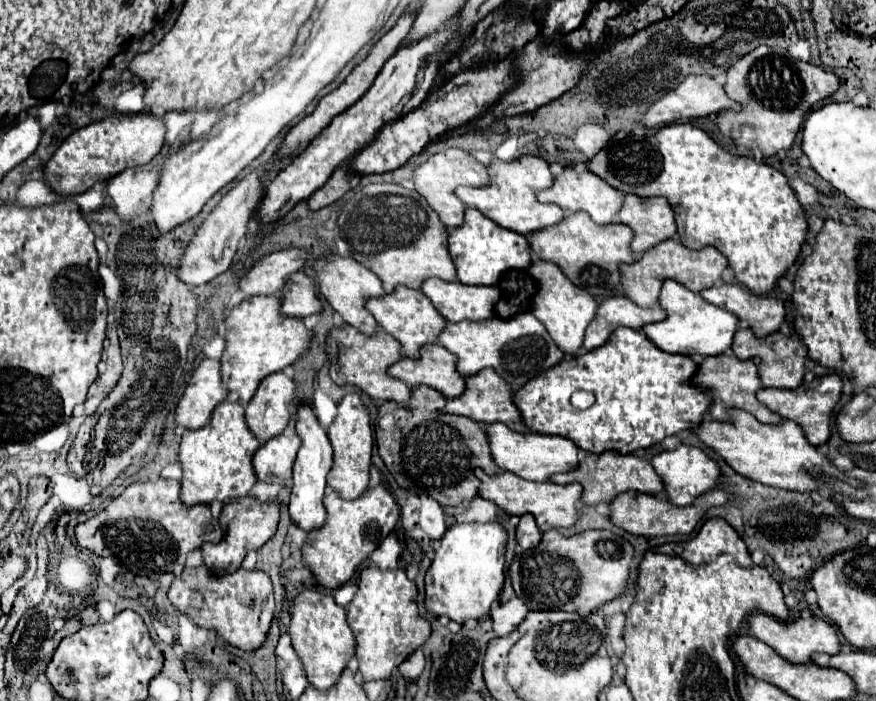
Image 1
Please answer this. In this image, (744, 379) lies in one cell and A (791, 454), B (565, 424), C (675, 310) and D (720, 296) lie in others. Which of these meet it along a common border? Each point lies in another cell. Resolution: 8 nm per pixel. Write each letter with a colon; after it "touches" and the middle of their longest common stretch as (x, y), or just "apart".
A: touches (749, 413)
B: touches (700, 386)
C: touches (709, 356)
D: apart

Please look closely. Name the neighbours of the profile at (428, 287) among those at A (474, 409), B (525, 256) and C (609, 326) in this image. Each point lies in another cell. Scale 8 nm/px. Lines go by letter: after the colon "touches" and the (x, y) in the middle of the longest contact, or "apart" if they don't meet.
A: apart
B: touches (475, 285)
C: apart

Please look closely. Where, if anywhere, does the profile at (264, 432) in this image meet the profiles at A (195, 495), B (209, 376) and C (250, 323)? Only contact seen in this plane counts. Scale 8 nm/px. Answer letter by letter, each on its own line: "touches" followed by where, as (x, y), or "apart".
A: touches (248, 427)
B: apart
C: touches (259, 384)

